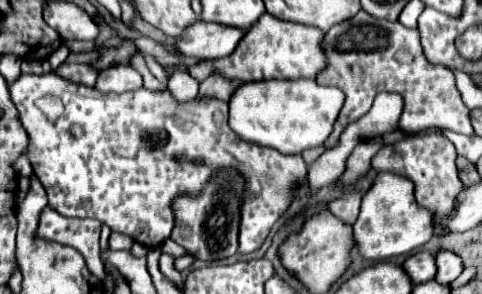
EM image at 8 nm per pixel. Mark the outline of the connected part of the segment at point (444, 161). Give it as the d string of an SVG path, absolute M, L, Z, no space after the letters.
M426 135L426 137L414 137L414 139L404 139L394 145L384 147L378 157L374 157L372 167L376 173L390 171L402 177L408 177L414 183L414 195L420 207L430 209L434 215L434 235L444 237L446 231L440 225L440 217L448 215L456 207L458 193L464 191L464 183L458 177L456 169L456 149L454 145L442 137L442 135Z

